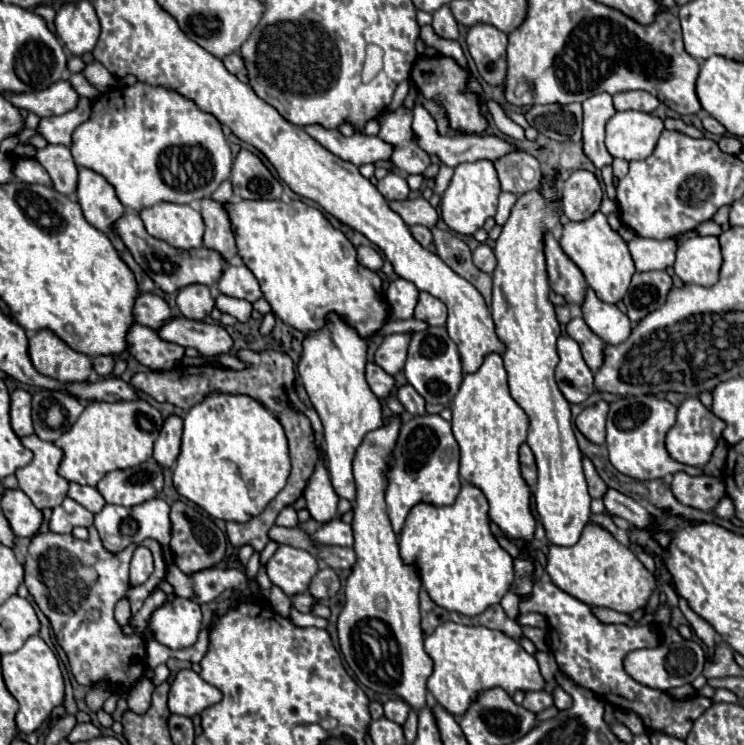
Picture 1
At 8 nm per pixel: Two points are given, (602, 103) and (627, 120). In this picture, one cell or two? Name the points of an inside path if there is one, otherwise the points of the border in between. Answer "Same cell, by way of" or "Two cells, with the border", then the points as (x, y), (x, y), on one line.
Two cells, with the border (615, 158), (606, 149), (605, 126), (617, 112)

